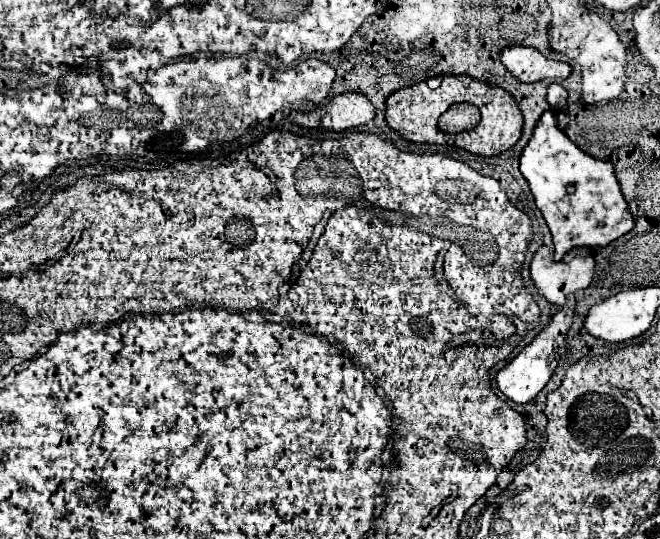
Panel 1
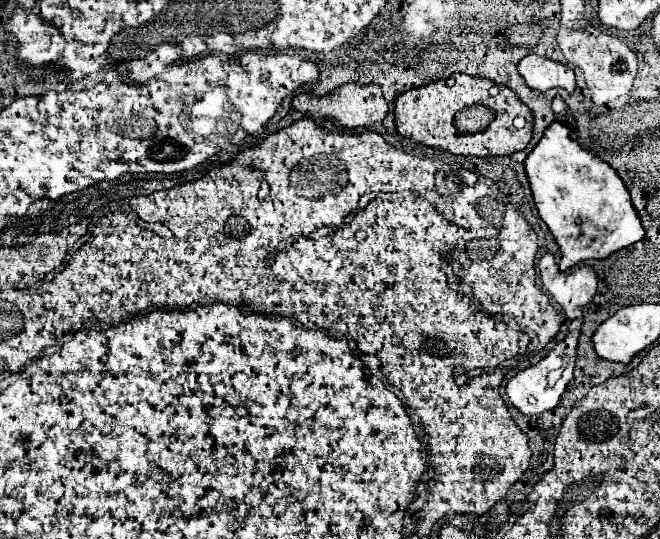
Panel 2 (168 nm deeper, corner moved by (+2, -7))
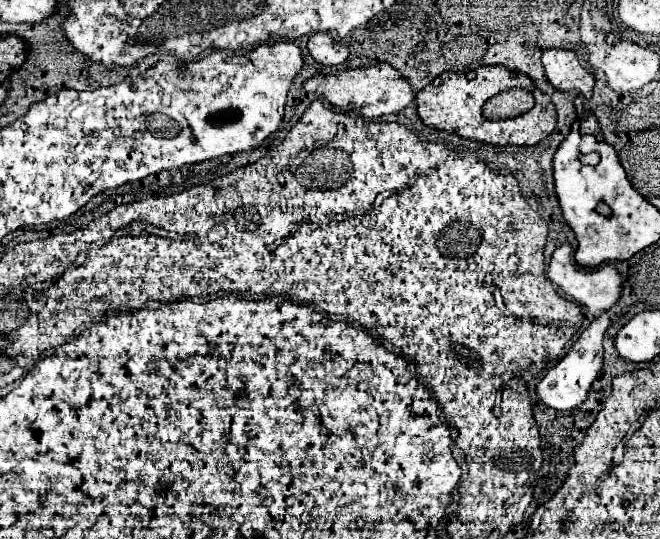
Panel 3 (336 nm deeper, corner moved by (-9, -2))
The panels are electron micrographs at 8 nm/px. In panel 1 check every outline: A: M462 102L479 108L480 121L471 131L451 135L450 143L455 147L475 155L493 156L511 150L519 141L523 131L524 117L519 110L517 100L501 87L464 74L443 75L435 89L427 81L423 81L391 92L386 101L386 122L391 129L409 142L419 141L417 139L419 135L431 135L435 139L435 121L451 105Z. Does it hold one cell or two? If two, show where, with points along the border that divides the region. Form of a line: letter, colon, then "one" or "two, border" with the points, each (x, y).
A: one

